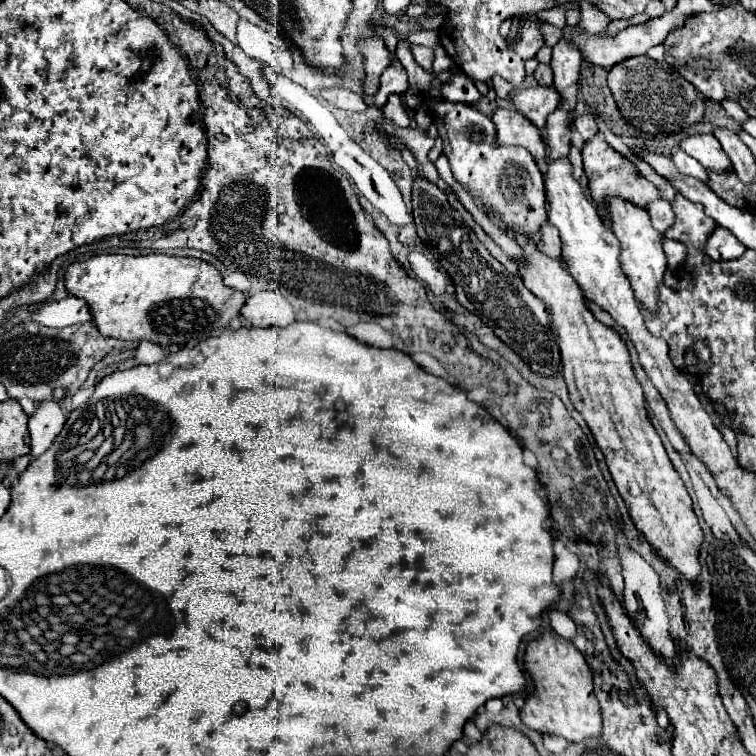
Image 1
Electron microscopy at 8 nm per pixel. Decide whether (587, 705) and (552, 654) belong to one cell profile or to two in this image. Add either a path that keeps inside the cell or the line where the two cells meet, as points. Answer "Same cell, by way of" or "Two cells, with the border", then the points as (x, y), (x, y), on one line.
Same cell, by way of (566, 680)

